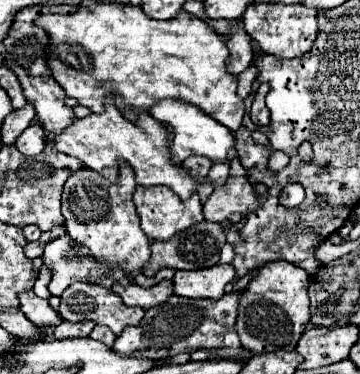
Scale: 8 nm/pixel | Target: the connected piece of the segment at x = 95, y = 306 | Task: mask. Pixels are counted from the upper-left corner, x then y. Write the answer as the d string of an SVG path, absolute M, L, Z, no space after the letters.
M74 283L70 285L64 293L62 293L62 303L60 303L60 317L64 321L72 321L72 323L80 323L80 321L94 321L96 325L106 325L114 331L114 335L120 335L124 331L124 327L128 325L140 325L142 317L144 317L144 309L142 307L126 307L122 303L122 299L102 287L102 285L90 285L90 283Z

